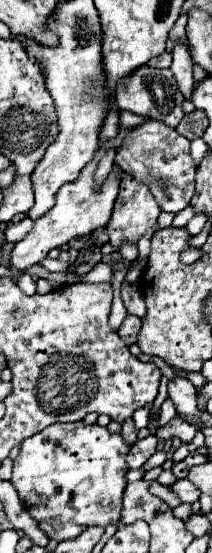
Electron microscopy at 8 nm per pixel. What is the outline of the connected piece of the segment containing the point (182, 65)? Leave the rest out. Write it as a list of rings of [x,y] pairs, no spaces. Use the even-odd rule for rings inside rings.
[[[176,43],[174,45],[174,53],[172,53],[174,61],[172,61],[172,67],[170,71],[174,73],[182,93],[186,99],[192,99],[192,91],[194,91],[194,79],[192,79],[192,59],[190,59],[190,53],[188,49],[182,45],[182,43]]]

